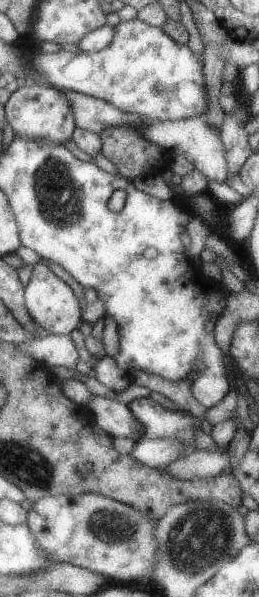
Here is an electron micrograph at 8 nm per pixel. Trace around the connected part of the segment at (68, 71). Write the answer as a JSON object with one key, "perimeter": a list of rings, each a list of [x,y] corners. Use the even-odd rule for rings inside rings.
{"perimeter":[[[135,18],[120,21],[113,40],[99,52],[59,50],[29,58],[33,74],[59,91],[71,90],[115,106],[121,112],[134,113],[149,120],[177,120],[199,117],[207,112],[205,80],[201,56],[193,54],[186,44],[179,45],[163,32]]]}

